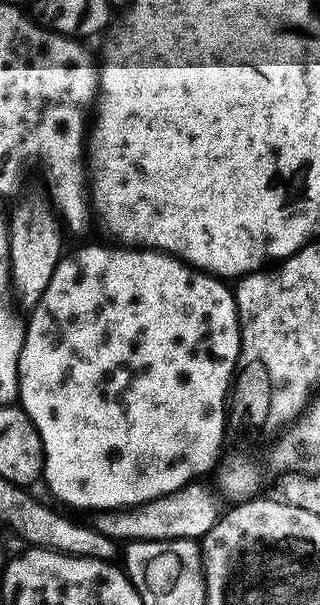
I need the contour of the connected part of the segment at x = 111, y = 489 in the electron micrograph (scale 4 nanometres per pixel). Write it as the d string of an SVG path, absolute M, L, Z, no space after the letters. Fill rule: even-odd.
M113 247L82 248L71 256L61 257L42 297L29 313L26 337L18 359L17 399L42 439L42 453L46 456L42 464L44 481L51 494L64 503L93 510L147 504L157 496L167 496L177 488L183 488L213 466L228 436L228 393L238 362L238 305L234 303L233 291L219 277L197 271L165 252Z

